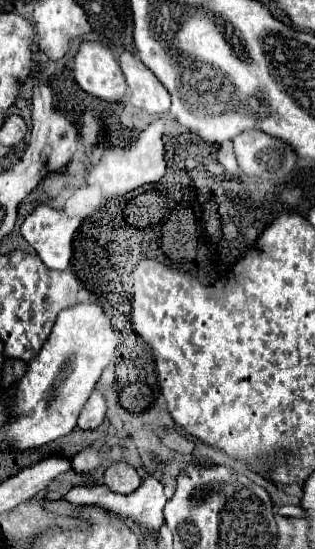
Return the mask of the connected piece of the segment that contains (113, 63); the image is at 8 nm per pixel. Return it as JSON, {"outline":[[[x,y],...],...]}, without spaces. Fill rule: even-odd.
{"outline":[[[83,39],[75,55],[75,79],[83,91],[105,101],[121,101],[127,91],[123,71],[113,51],[99,43]]]}

